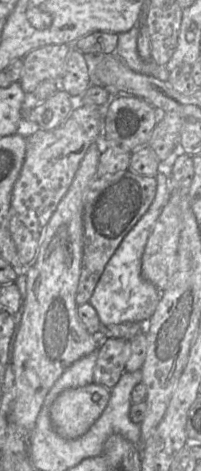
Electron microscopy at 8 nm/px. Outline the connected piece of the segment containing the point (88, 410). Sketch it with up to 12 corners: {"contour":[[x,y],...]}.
{"contour":[[96,383],[63,391],[50,408],[65,439],[84,435],[111,390]]}

